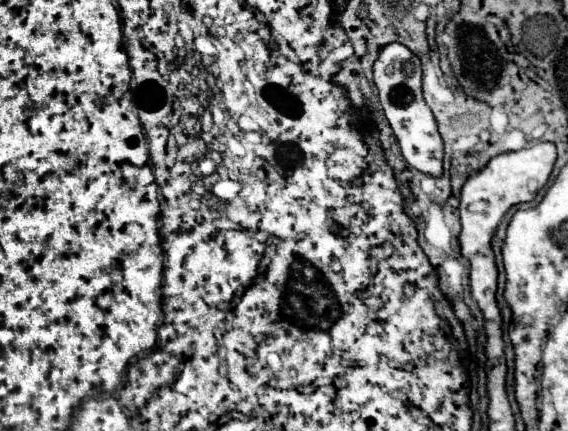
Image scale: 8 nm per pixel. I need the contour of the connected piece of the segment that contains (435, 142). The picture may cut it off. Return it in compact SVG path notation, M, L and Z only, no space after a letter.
M388 44L380 50L380 56L374 64L374 82L380 92L380 104L384 114L400 142L402 156L406 162L430 176L442 176L444 162L444 142L438 132L436 118L428 104L422 98L422 64L420 58L408 50L404 44Z

